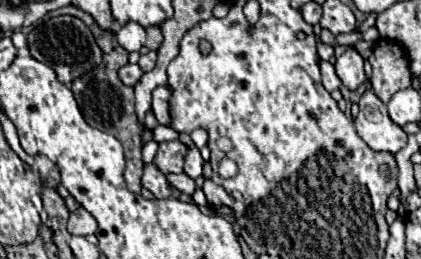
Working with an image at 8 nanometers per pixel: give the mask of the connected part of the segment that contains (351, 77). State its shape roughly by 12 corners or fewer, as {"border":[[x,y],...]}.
{"border":[[356,49],[336,59],[336,75],[350,91],[366,79],[364,59]]}

